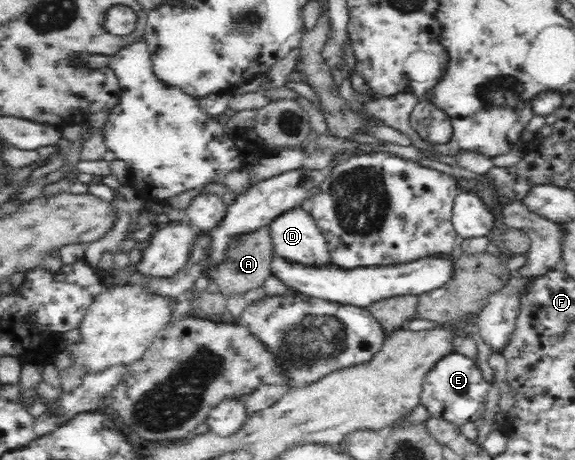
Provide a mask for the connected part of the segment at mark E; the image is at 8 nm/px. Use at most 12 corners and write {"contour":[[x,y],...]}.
{"contour":[[455,350],[427,371],[420,404],[460,430],[481,421],[490,384]]}

